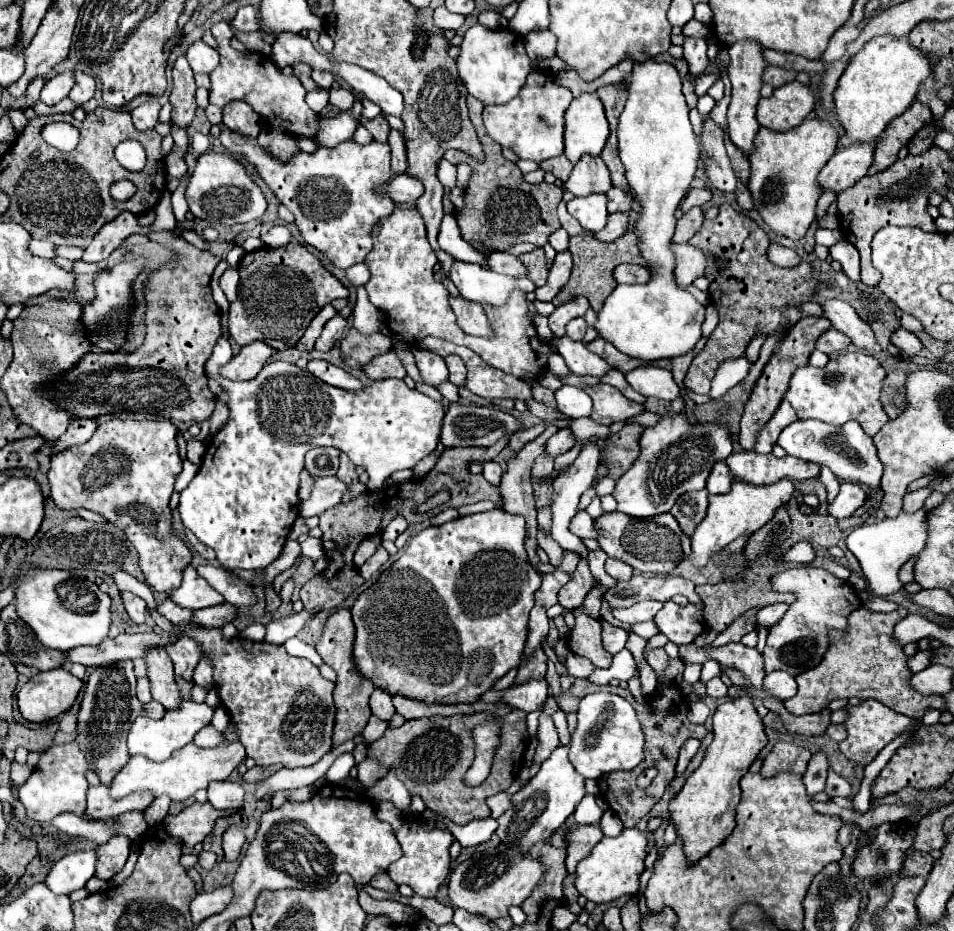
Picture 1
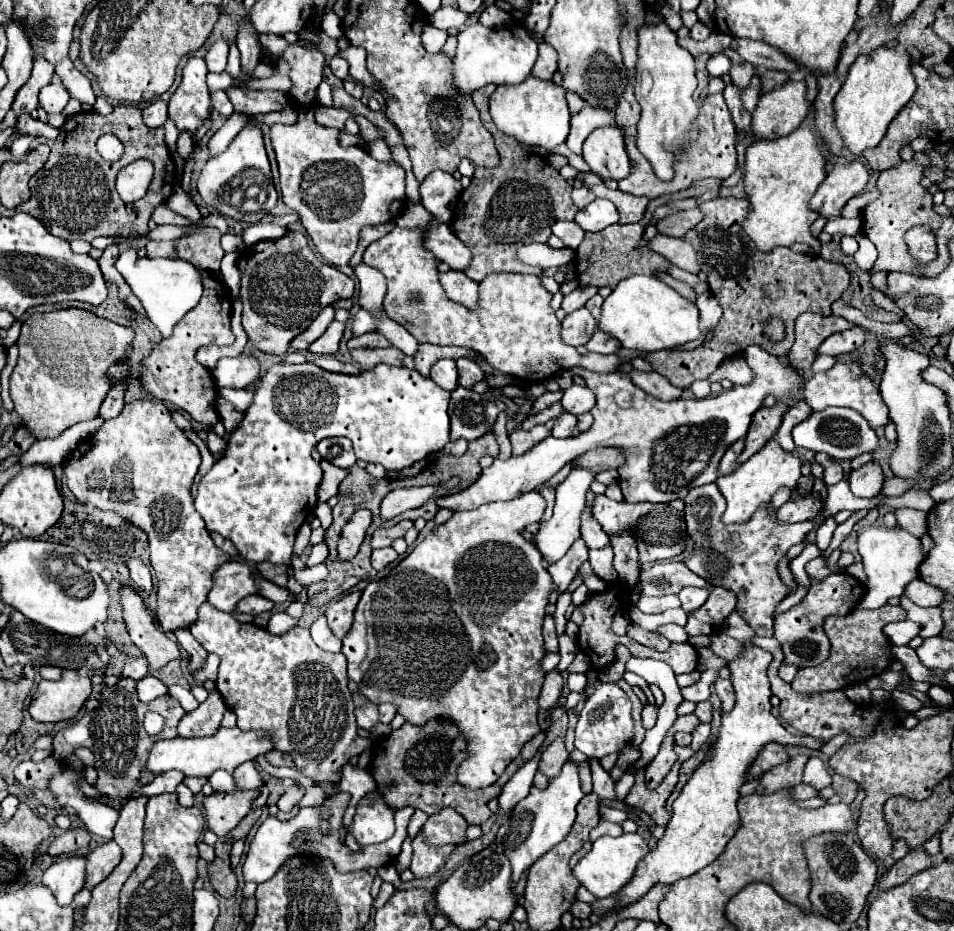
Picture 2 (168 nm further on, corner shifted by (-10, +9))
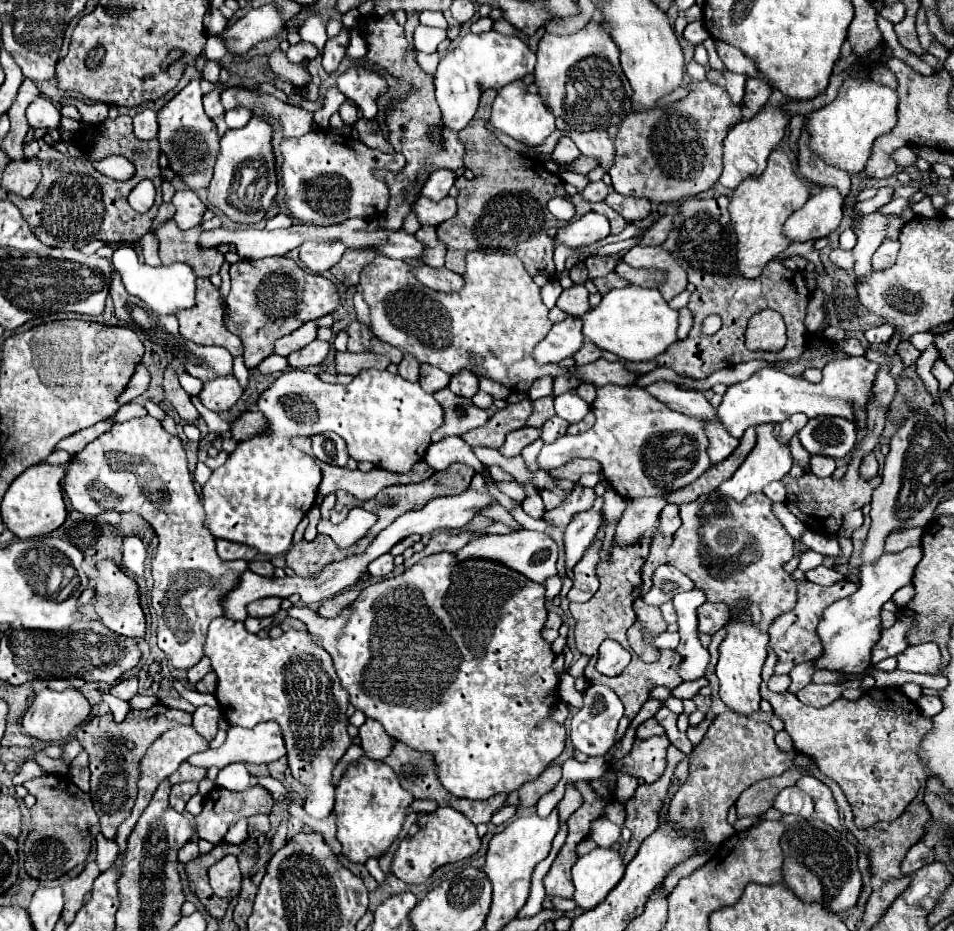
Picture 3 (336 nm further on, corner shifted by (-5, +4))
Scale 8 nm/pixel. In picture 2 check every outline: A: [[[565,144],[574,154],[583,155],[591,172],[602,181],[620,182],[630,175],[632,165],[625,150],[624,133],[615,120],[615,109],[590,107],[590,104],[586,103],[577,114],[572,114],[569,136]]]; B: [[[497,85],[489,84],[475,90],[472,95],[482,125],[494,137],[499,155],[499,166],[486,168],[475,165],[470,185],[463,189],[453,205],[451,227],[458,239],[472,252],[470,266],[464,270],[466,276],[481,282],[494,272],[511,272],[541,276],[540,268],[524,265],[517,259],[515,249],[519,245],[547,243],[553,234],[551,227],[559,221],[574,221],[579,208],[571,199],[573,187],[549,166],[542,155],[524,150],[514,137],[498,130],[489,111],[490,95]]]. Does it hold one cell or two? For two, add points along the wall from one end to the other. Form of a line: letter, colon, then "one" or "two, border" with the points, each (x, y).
A: two, border (616, 125), (612, 124), (594, 129), (583, 142), (583, 154)
B: one

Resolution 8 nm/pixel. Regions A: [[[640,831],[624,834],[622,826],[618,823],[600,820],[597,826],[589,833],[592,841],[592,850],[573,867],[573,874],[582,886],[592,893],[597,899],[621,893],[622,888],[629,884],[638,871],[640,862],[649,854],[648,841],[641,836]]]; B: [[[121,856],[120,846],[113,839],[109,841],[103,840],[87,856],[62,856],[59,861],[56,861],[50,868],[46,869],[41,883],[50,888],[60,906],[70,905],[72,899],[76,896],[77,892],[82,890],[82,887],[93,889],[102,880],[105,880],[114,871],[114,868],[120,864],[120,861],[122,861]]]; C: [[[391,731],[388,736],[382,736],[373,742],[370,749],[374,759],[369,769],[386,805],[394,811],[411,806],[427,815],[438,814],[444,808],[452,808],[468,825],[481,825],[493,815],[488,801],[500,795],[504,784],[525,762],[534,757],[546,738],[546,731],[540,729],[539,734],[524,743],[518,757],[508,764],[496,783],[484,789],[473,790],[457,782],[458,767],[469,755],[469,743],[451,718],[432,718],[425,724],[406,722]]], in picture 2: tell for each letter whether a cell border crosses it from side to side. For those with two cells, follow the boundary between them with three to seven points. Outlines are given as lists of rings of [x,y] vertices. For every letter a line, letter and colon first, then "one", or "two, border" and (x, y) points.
A: two, border (622, 833), (617, 836), (604, 834), (592, 842)
B: two, border (87, 856), (85, 871), (85, 886)
C: one

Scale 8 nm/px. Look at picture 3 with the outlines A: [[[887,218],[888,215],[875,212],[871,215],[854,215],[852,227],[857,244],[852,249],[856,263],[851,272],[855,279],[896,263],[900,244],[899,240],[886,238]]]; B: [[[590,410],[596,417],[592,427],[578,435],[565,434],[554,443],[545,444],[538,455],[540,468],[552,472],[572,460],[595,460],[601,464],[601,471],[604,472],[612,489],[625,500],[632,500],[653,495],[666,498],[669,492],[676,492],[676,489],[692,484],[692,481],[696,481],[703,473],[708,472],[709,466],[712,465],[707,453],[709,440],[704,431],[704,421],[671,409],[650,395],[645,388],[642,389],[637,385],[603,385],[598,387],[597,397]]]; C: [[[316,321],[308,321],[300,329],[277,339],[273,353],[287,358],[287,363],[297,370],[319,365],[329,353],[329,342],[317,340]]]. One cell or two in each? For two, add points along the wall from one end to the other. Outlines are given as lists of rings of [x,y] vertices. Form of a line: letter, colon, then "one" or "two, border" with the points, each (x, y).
A: two, border (886, 239), (878, 245), (872, 254), (872, 270)
B: one
C: two, border (315, 338), (300, 349), (286, 357)

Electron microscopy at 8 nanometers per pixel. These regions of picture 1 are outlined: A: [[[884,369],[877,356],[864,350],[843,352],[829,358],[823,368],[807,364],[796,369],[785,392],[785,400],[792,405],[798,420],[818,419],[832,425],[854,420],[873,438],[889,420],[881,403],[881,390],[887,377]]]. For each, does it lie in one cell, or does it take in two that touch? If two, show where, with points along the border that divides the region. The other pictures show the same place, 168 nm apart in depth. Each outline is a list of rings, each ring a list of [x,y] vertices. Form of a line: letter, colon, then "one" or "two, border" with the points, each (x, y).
A: one

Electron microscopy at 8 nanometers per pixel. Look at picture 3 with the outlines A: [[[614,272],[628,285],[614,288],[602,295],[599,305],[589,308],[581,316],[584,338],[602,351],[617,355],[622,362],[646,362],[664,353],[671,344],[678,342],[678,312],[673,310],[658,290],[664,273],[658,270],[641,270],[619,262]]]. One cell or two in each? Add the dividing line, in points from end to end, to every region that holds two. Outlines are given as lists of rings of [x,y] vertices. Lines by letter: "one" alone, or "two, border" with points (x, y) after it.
A: two, border (628, 284), (643, 287), (657, 288)

